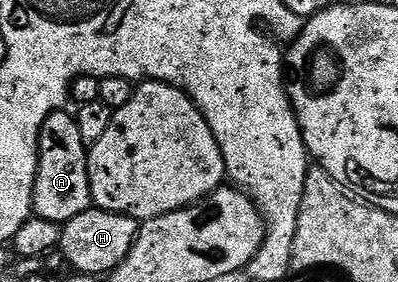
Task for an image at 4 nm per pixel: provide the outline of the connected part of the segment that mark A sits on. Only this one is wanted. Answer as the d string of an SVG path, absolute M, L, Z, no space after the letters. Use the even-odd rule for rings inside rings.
M69 110L52 113L44 121L38 138L38 168L32 193L33 214L44 221L65 225L72 217L91 210L88 181L88 149L80 137L80 125Z

